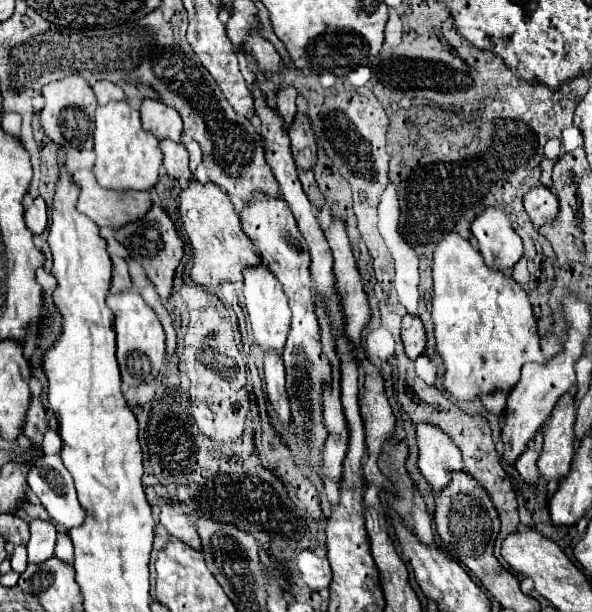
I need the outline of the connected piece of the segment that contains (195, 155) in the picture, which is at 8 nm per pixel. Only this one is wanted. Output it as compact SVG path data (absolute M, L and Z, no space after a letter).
M192 140L192 142L188 142L186 144L186 148L188 148L188 154L190 154L190 170L194 172L196 170L196 166L202 162L202 152L200 152L200 146Z

